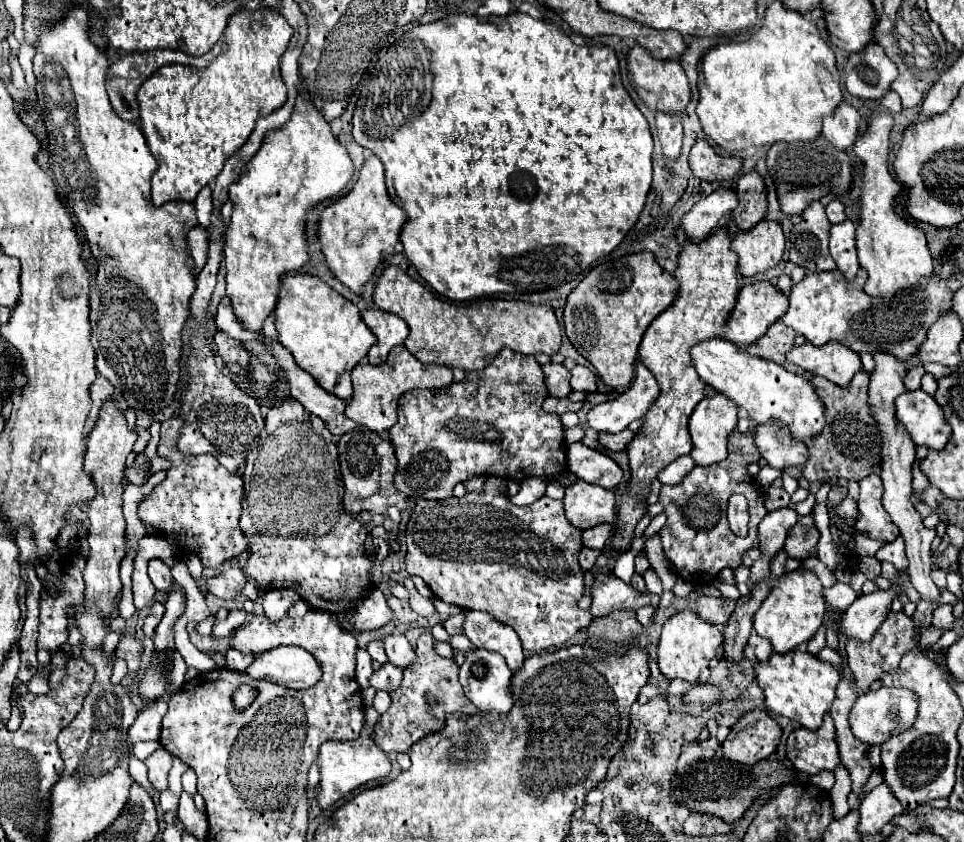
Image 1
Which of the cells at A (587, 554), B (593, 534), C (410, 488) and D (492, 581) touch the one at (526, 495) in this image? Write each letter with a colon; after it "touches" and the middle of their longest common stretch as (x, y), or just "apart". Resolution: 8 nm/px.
A: apart
B: apart
C: touches (533, 477)
D: touches (524, 505)

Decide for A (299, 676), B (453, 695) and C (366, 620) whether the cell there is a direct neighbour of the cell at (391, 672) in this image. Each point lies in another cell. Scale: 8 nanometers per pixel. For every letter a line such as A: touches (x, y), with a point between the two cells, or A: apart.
A: apart
B: touches (400, 684)
C: apart

